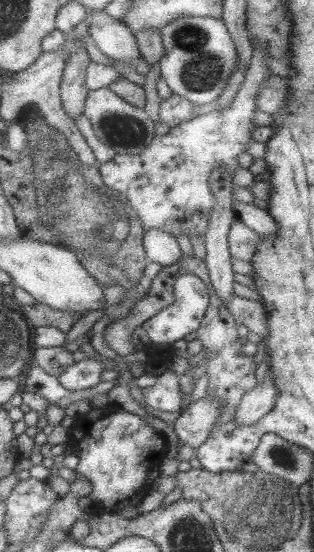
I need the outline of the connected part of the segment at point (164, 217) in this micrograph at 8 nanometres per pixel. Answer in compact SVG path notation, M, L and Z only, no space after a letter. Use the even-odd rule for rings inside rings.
M253 45L253 58L250 67L246 72L246 77L236 94L236 99L230 107L222 111L211 111L189 122L182 122L181 125L171 128L166 135L156 135L152 145L148 146L138 155L118 154L112 162L100 166L105 183L109 184L115 190L126 194L126 197L138 211L138 217L145 226L145 232L158 230L172 235L172 237L186 236L191 239L192 236L206 239L208 223L212 217L212 208L214 208L215 197L210 189L210 172L216 166L226 168L233 176L236 168L240 168L237 163L237 156L243 151L248 151L247 143L251 140L250 132L258 126L254 121L253 115L256 110L255 97L259 92L263 81L271 74L266 66L265 58L271 57L267 49L261 49L259 45Z

